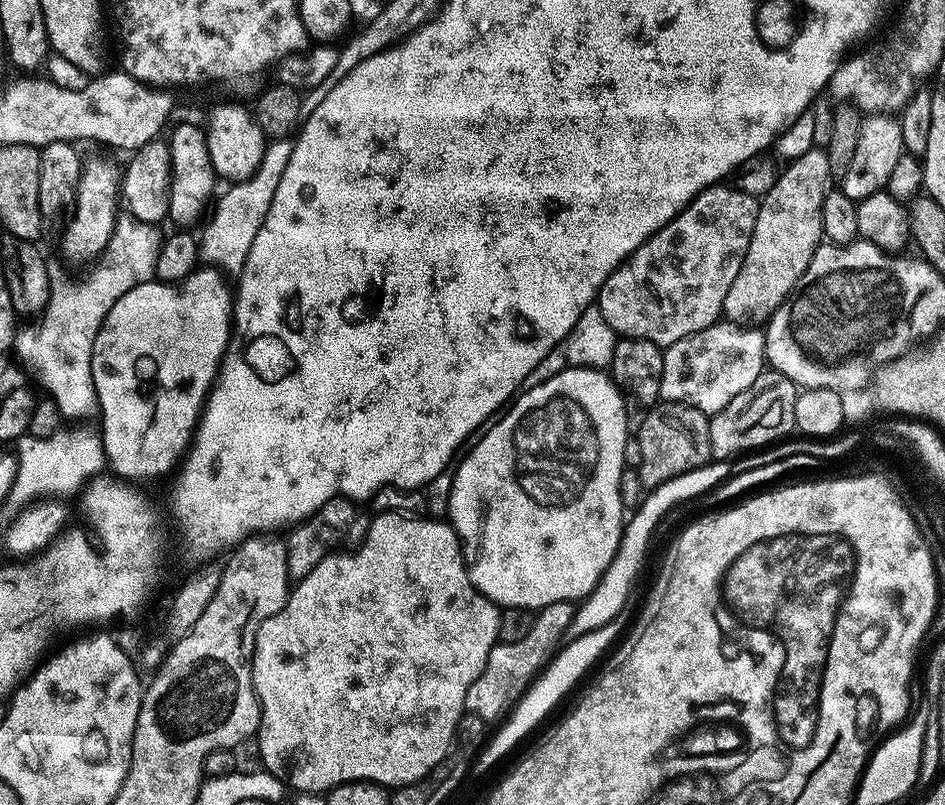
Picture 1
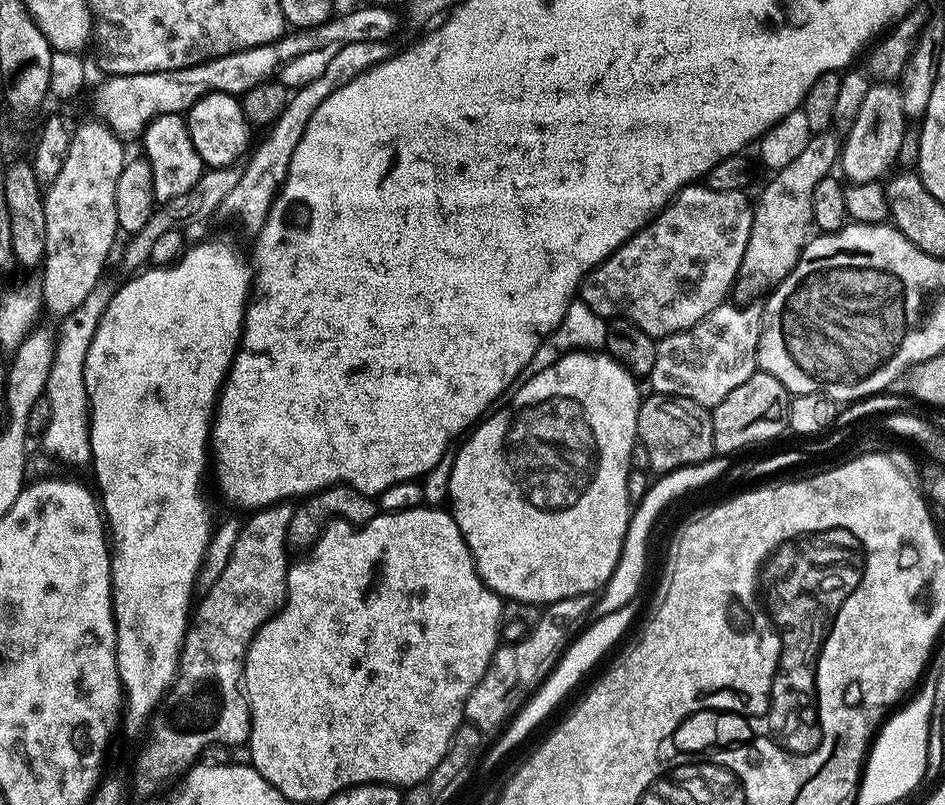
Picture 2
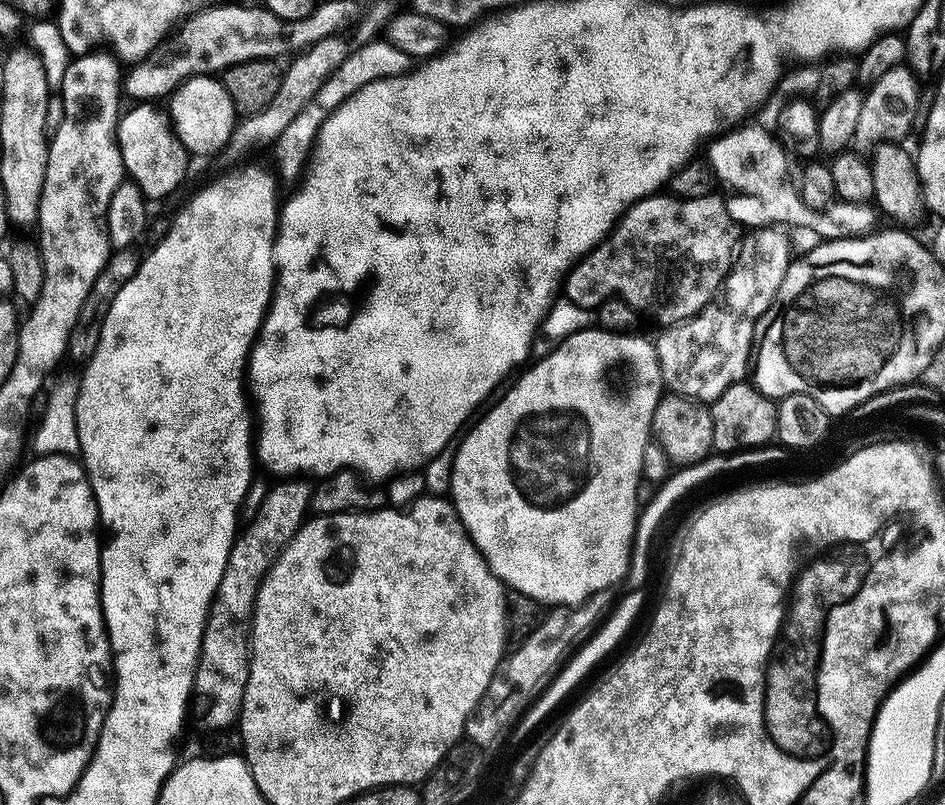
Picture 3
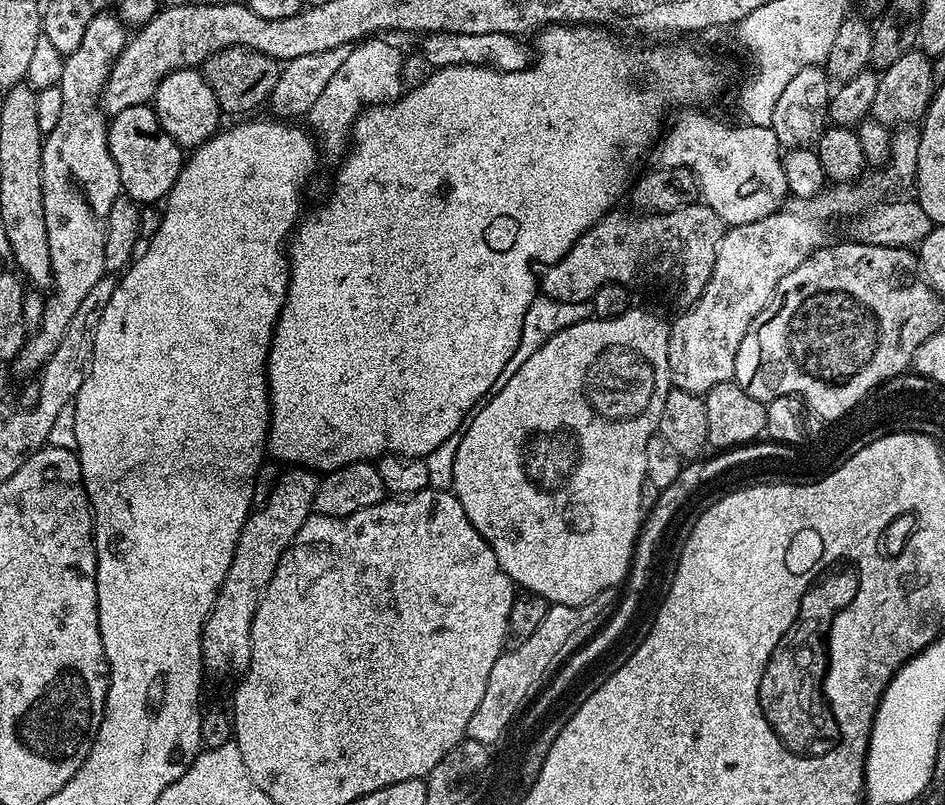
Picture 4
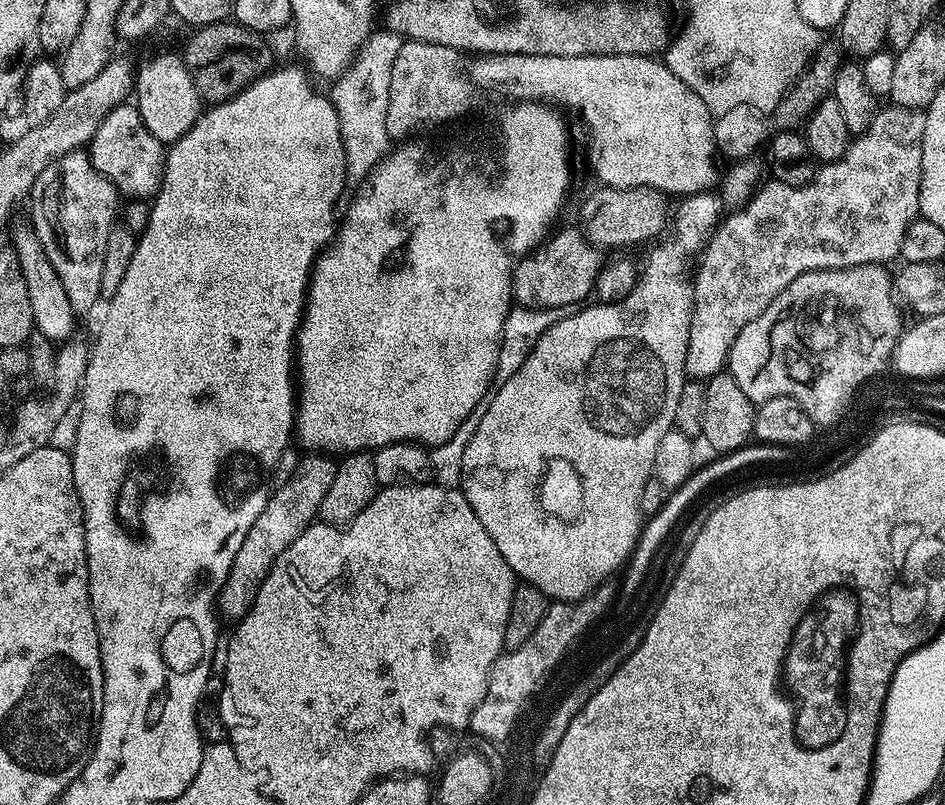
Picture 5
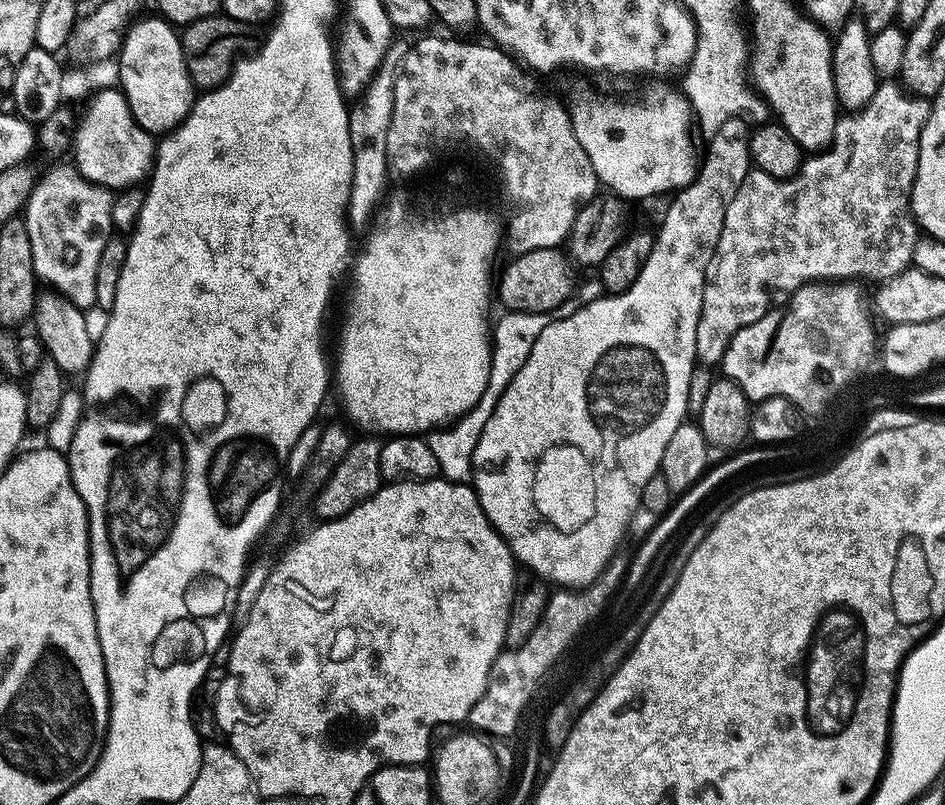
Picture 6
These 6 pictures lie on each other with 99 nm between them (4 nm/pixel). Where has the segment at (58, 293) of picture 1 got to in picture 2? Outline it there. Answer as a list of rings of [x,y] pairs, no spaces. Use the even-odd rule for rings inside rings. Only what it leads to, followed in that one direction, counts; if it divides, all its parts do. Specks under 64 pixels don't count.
[[[93,294],[59,323],[54,362],[50,366],[50,378],[44,387],[44,395],[50,400],[50,422],[42,435],[44,452],[64,464],[87,465],[92,458],[88,433],[88,391],[86,390],[86,350],[94,338],[96,328],[104,313],[105,297]]]

